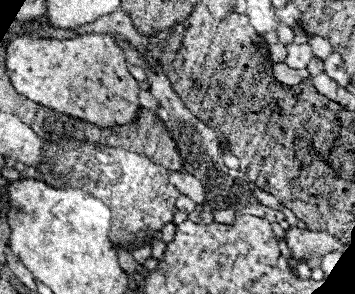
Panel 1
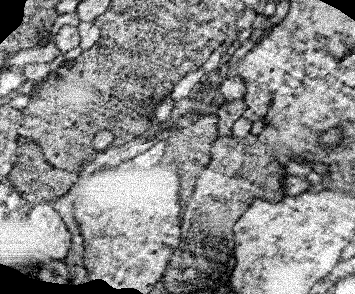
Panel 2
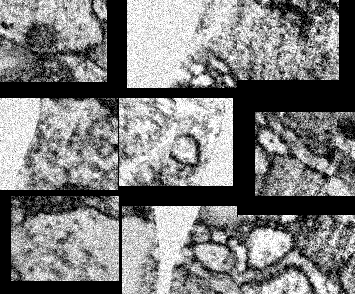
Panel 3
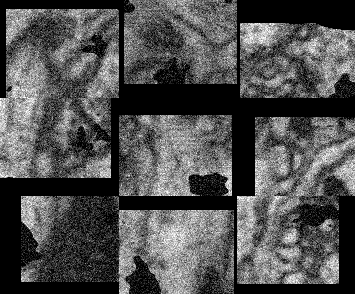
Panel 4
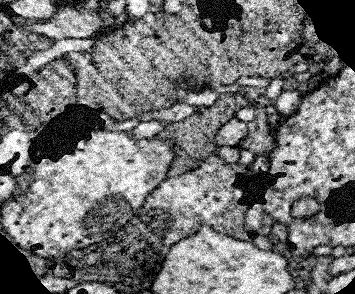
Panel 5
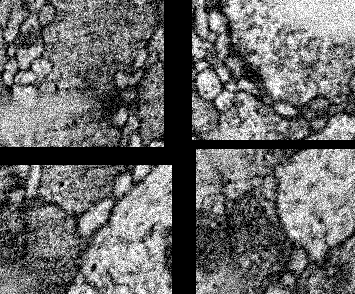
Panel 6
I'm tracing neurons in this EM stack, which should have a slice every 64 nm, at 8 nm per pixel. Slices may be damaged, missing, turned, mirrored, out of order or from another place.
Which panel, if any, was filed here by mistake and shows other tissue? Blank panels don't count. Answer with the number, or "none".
4

